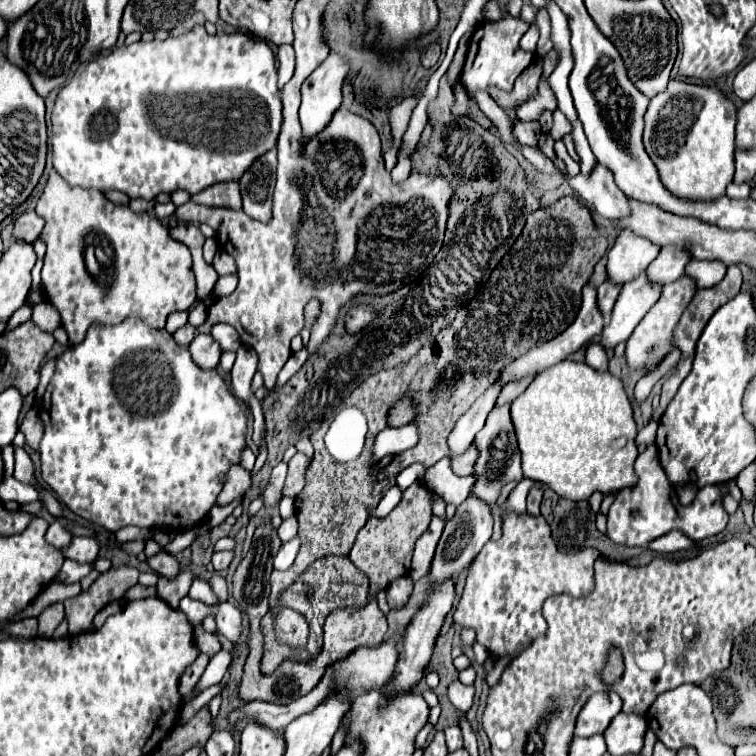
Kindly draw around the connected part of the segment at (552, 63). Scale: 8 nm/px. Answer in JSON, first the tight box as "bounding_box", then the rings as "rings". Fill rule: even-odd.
{"bounding_box":[540,50,557,80],"rings":[[[554,50],[546,54],[543,59],[543,73],[540,80],[546,80],[553,72],[557,63],[557,54]]]}

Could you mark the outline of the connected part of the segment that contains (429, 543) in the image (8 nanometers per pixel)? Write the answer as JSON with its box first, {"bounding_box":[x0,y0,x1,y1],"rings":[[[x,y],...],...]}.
{"bounding_box":[409,516,445,582],"rings":[[[433,516],[429,528],[417,540],[415,554],[413,554],[413,564],[411,564],[411,572],[409,572],[413,582],[417,582],[419,578],[423,578],[429,572],[429,566],[431,566],[431,560],[433,560],[433,554],[435,554],[435,546],[441,538],[441,532],[443,532],[443,524],[445,524],[443,520]]]}

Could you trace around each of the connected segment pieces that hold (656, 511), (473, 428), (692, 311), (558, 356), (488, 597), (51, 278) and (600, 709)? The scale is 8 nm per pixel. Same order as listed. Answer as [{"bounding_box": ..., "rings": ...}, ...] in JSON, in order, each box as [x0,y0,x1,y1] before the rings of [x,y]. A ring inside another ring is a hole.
[{"bounding_box":[607,446,729,546],"rings":[[[647,446],[647,450],[639,454],[639,458],[635,460],[635,472],[639,476],[637,488],[625,488],[625,492],[619,492],[609,510],[607,536],[615,544],[647,546],[651,540],[655,540],[671,530],[681,530],[691,540],[699,542],[707,536],[719,534],[727,526],[729,514],[723,508],[723,498],[729,492],[727,484],[705,486],[697,492],[695,502],[691,506],[681,506],[677,502],[677,494],[675,494],[673,486],[665,478],[665,472],[659,464],[655,446]]]},{"bounding_box":[449,380,503,458],"rings":[[[501,380],[493,382],[493,384],[485,390],[485,394],[479,396],[479,398],[473,402],[473,406],[465,412],[465,416],[459,418],[459,422],[455,424],[453,432],[449,434],[451,458],[457,456],[459,452],[465,452],[465,450],[471,446],[471,442],[475,440],[475,434],[483,428],[489,412],[493,410],[501,388],[503,388],[503,382],[501,382]]]},{"bounding_box":[653,266,741,422],"rings":[[[729,266],[729,268],[727,268],[727,276],[725,276],[715,288],[697,290],[695,296],[693,296],[693,300],[687,304],[685,312],[681,314],[681,320],[677,322],[677,326],[675,326],[675,330],[673,330],[673,346],[675,346],[677,350],[681,350],[681,360],[677,362],[677,370],[663,382],[661,402],[659,402],[659,408],[653,412],[653,420],[655,420],[655,422],[659,420],[659,416],[663,414],[663,410],[667,408],[667,404],[671,402],[671,398],[675,396],[679,384],[681,384],[681,382],[685,380],[685,376],[691,372],[691,362],[693,362],[693,356],[695,356],[695,342],[699,340],[699,336],[701,336],[705,324],[709,322],[709,318],[713,316],[713,312],[715,312],[717,308],[721,308],[725,302],[729,302],[731,298],[735,298],[735,296],[739,294],[739,290],[741,290],[741,270],[739,270],[737,266]]]},{"bounding_box":[501,284,603,382],"rings":[[[585,284],[585,288],[583,288],[583,304],[581,304],[581,310],[579,310],[575,322],[561,336],[549,340],[549,344],[541,344],[537,348],[531,348],[525,356],[521,356],[513,364],[509,364],[509,368],[505,368],[505,372],[501,374],[501,378],[507,380],[507,382],[511,382],[511,380],[519,380],[523,376],[541,372],[541,370],[545,370],[545,368],[549,368],[549,366],[565,360],[565,356],[577,352],[583,344],[587,344],[589,340],[597,338],[601,334],[601,330],[603,330],[603,316],[601,316],[601,310],[597,306],[597,288],[593,284]]]},{"bounding_box":[453,510,599,658],"rings":[[[505,510],[501,514],[503,534],[497,542],[487,542],[471,564],[463,598],[453,614],[455,624],[477,632],[477,642],[483,644],[493,658],[517,656],[529,646],[541,632],[545,632],[545,620],[541,606],[549,596],[568,594],[583,597],[593,590],[593,564],[599,552],[583,548],[579,552],[559,552],[549,524],[543,516],[515,514]]]},{"bounding_box":[35,170,197,344],"rings":[[[55,170],[49,174],[35,212],[45,218],[45,228],[39,236],[47,244],[41,284],[45,286],[49,302],[61,314],[61,324],[69,334],[69,344],[79,344],[93,324],[121,324],[129,316],[161,330],[171,312],[183,312],[195,304],[197,296],[191,252],[181,242],[173,240],[155,216],[113,204],[101,192],[77,186],[73,188],[61,180]],[[91,232],[107,236],[115,250],[115,280],[111,286],[95,282],[85,268],[84,240]]]},{"bounding_box":[575,692,621,736],"rings":[[[615,692],[593,694],[581,708],[575,724],[575,736],[595,736],[603,734],[609,722],[621,712],[621,698]]]}]

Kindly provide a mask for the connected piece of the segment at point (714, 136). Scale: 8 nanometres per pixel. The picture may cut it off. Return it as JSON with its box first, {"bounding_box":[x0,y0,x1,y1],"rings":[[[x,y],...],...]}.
{"bounding_box":[645,80,737,200],"rings":[[[669,80],[667,90],[651,98],[645,114],[645,150],[653,158],[661,182],[689,200],[713,200],[733,182],[737,106],[715,86]]]}

